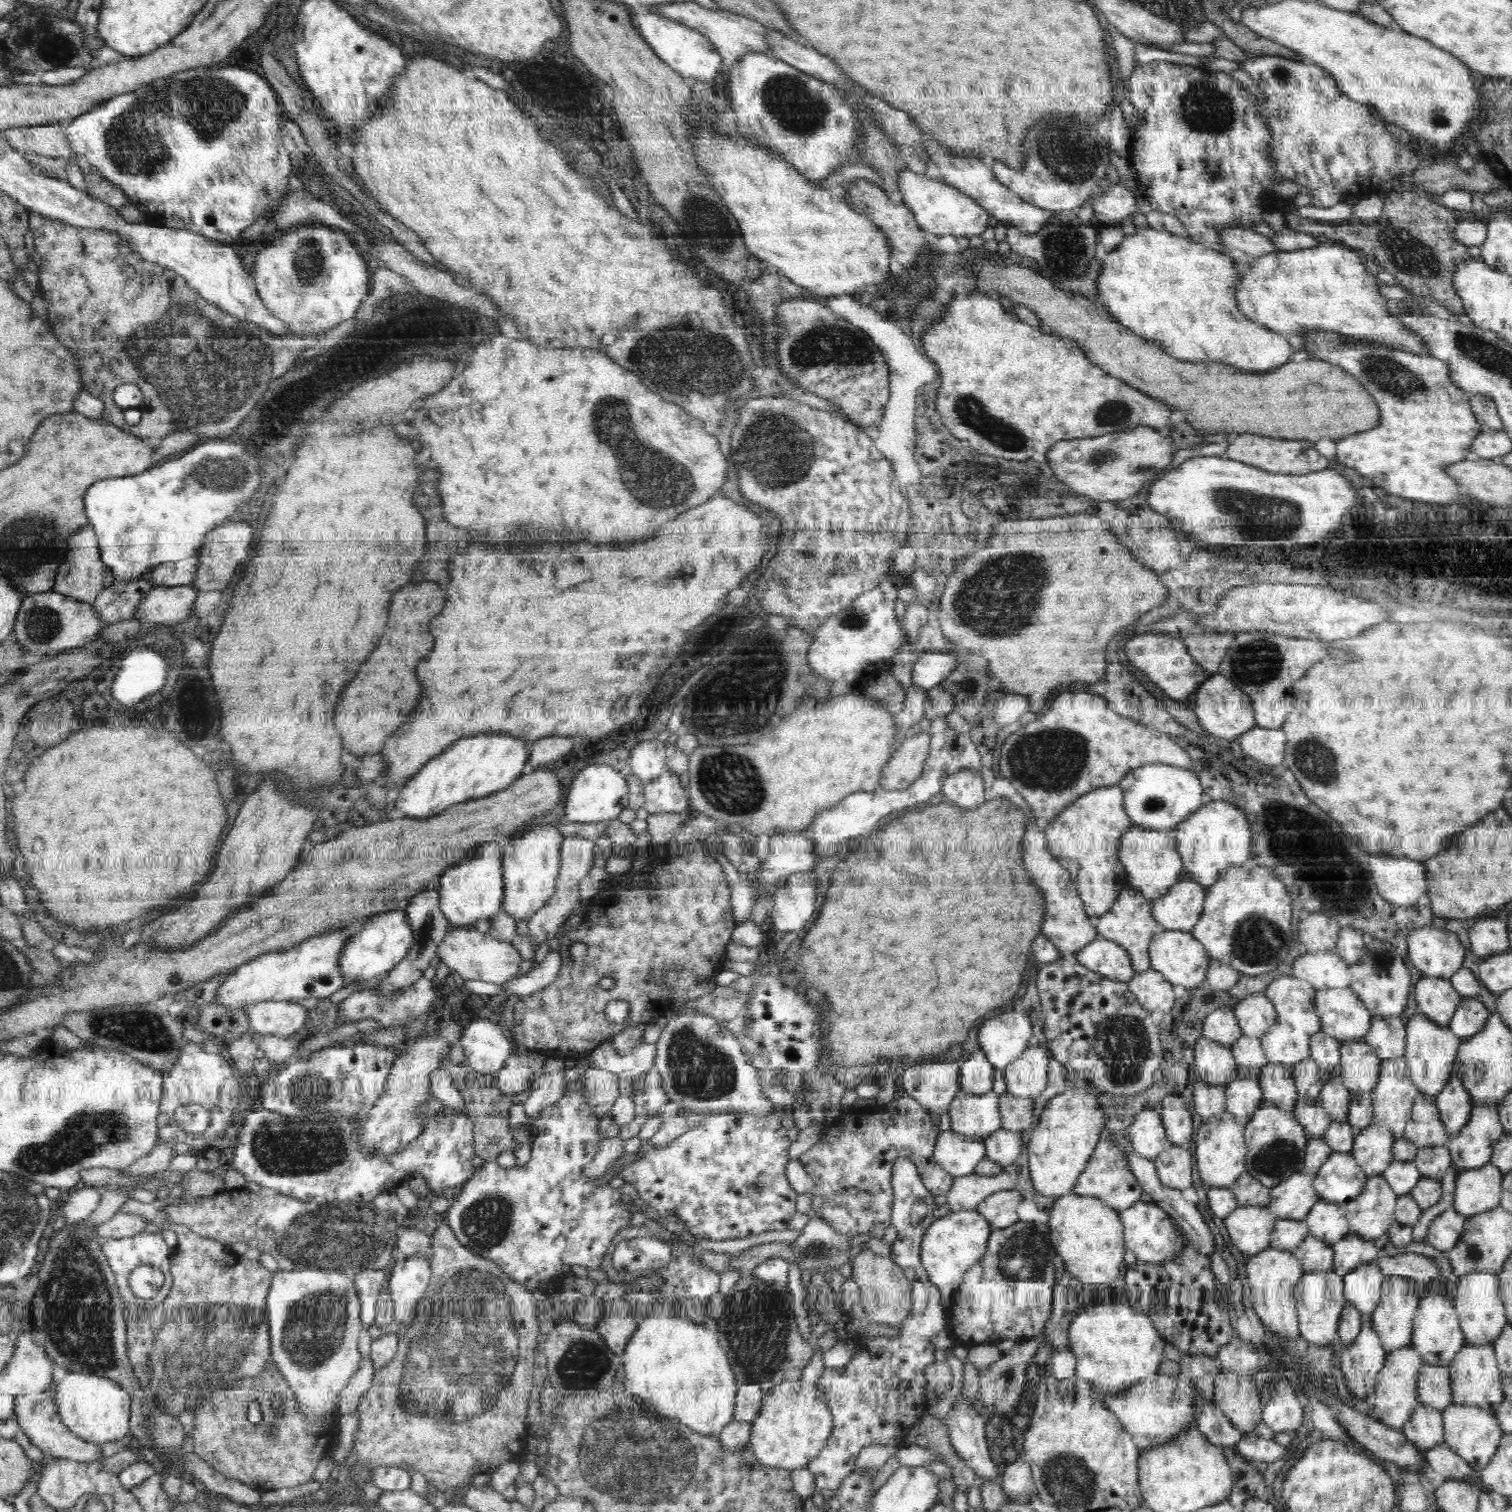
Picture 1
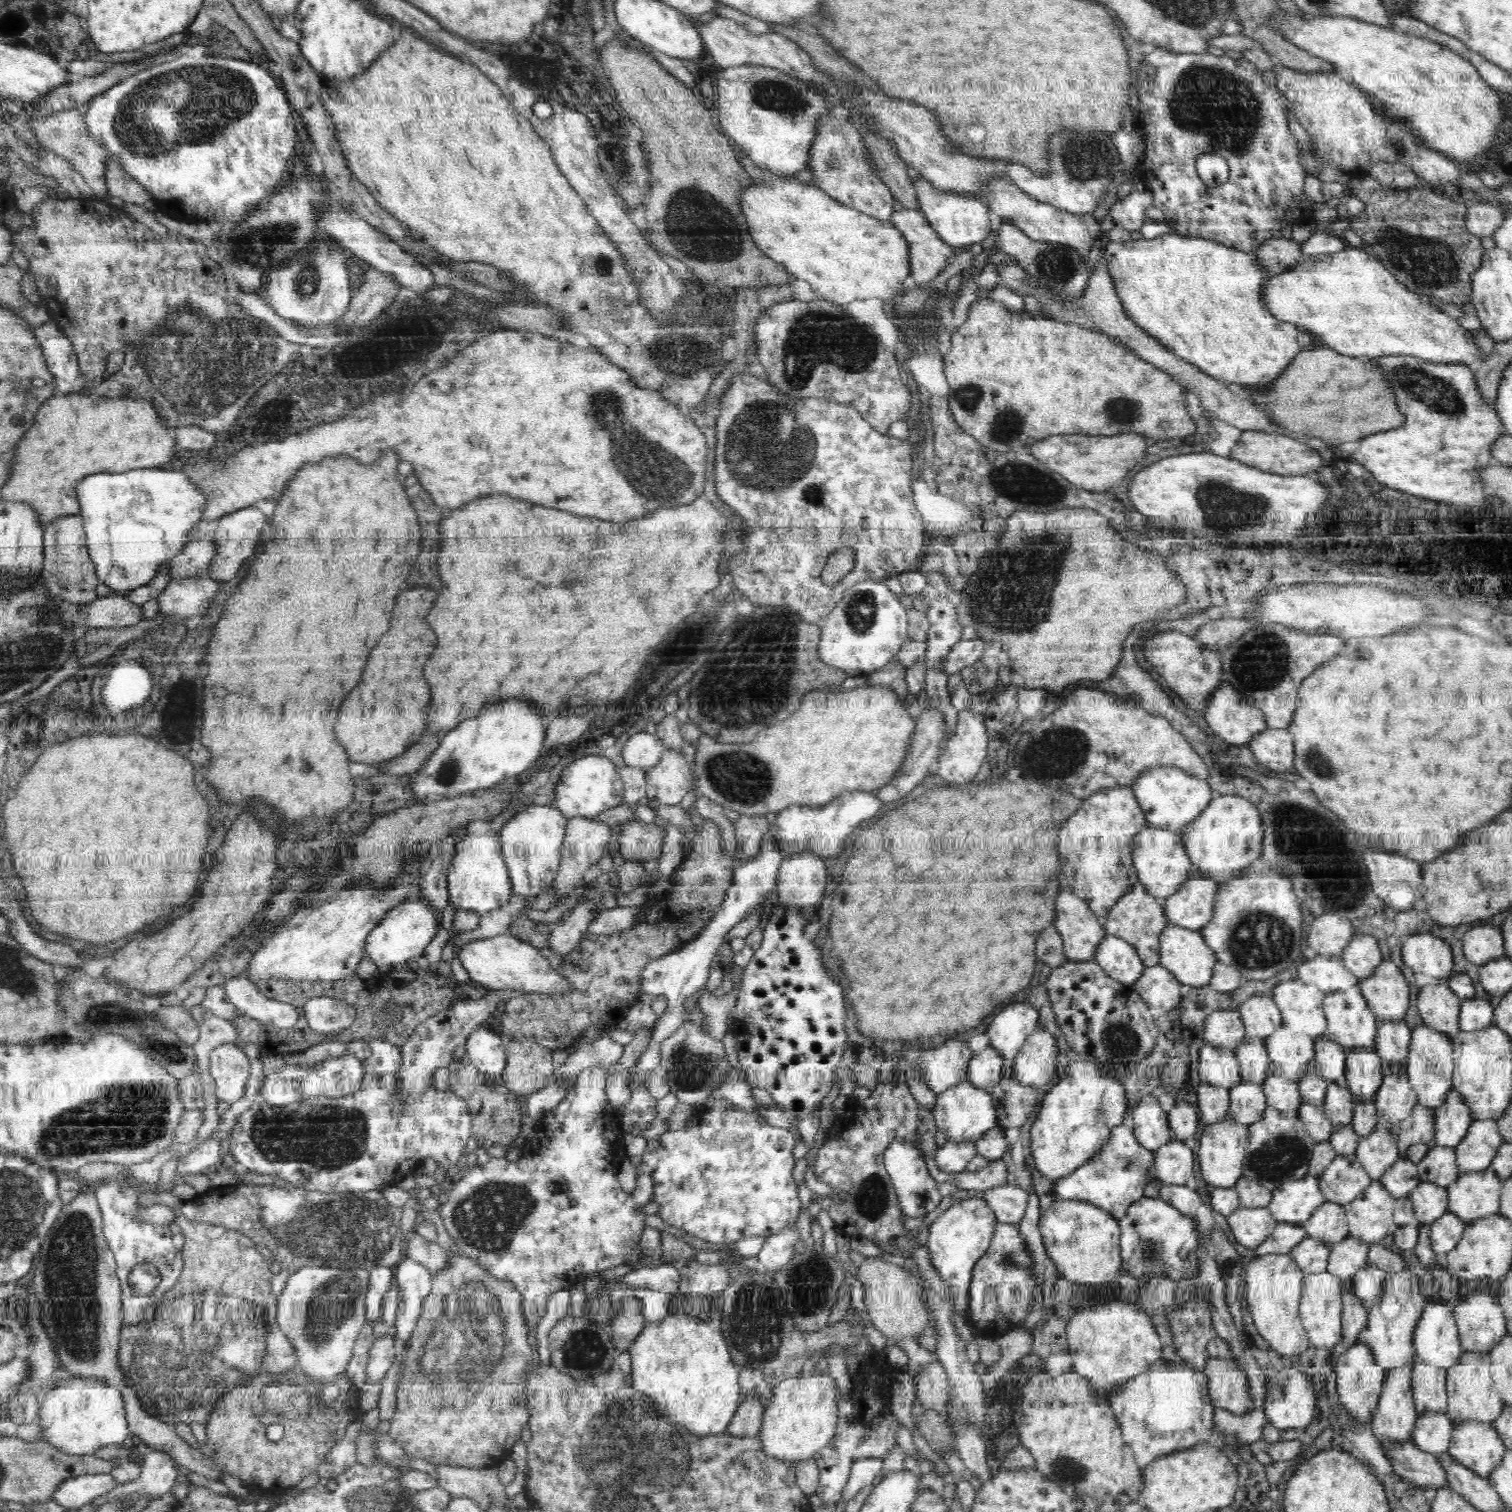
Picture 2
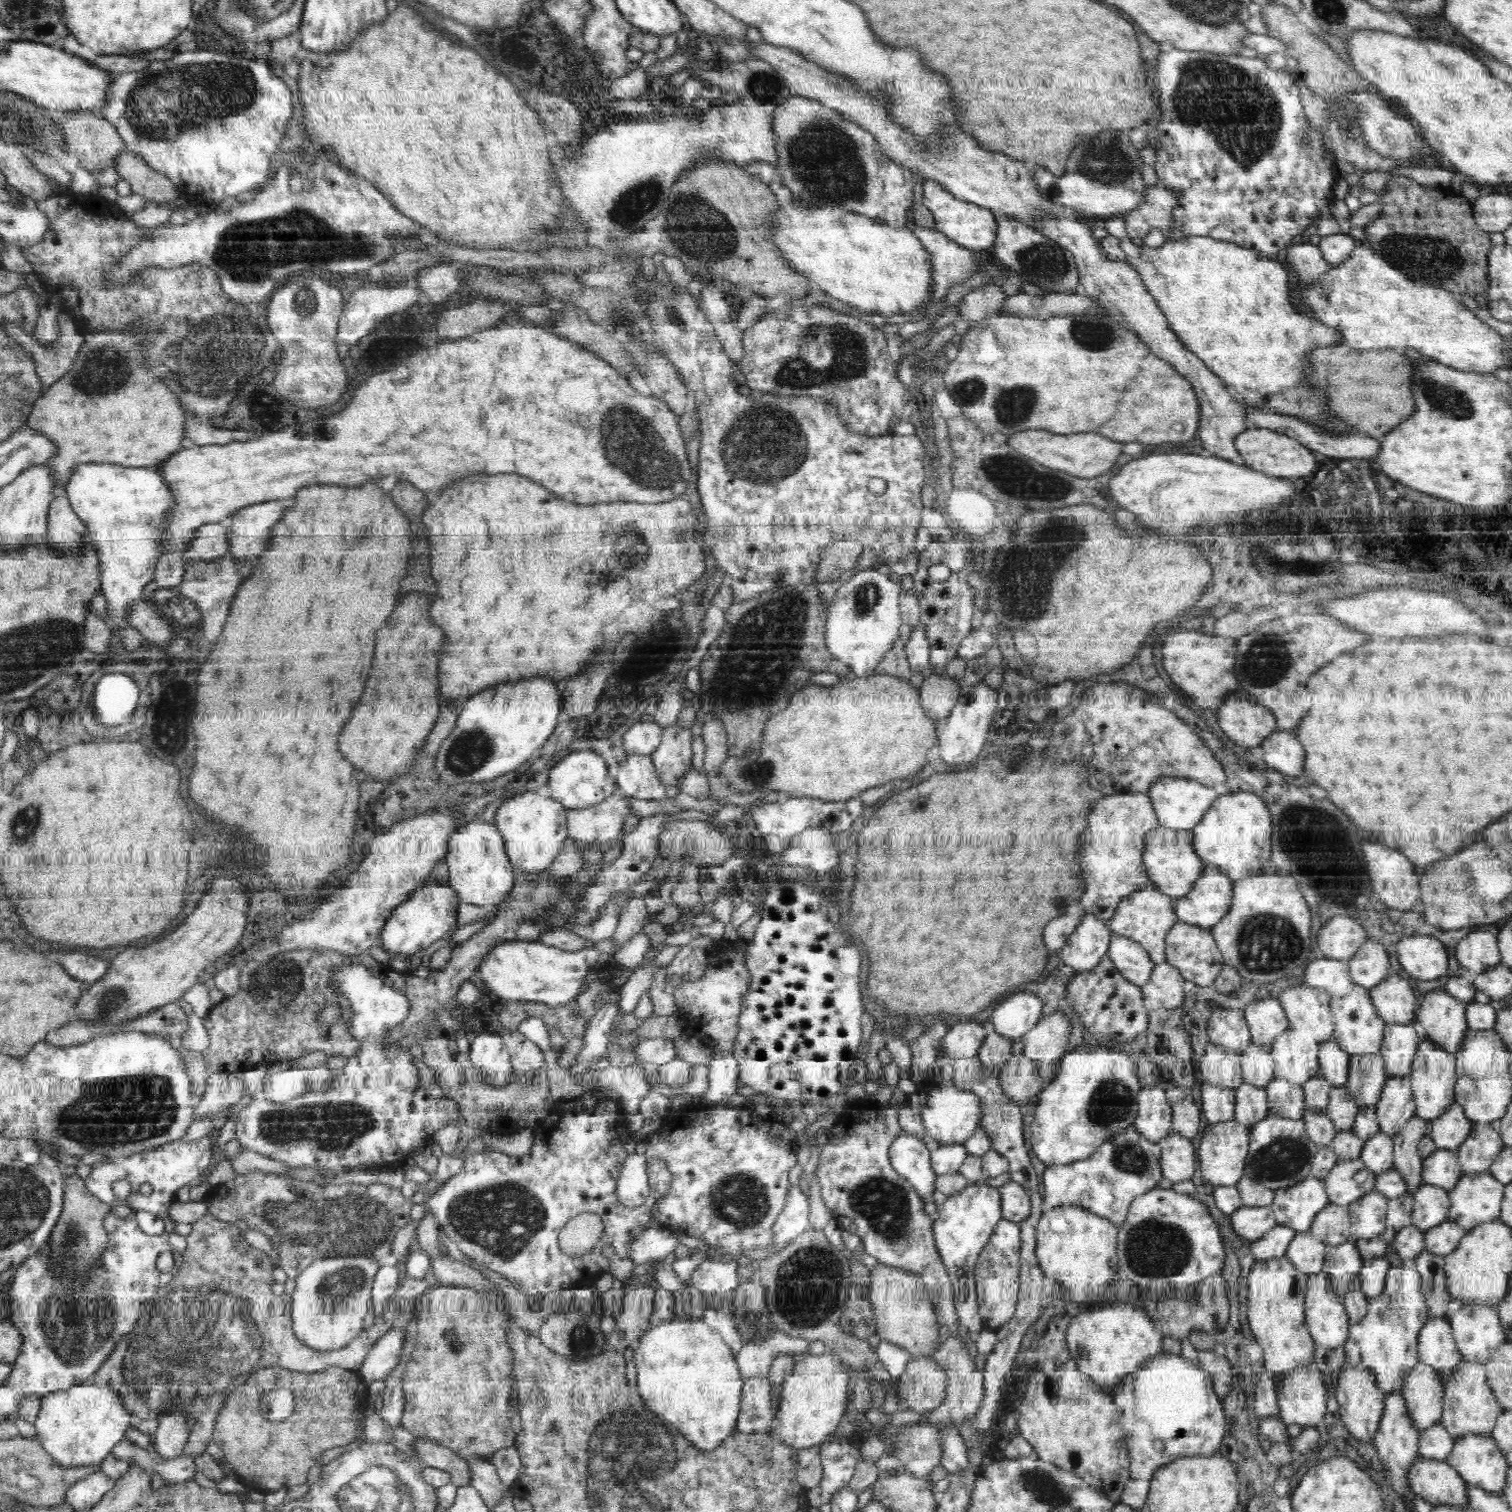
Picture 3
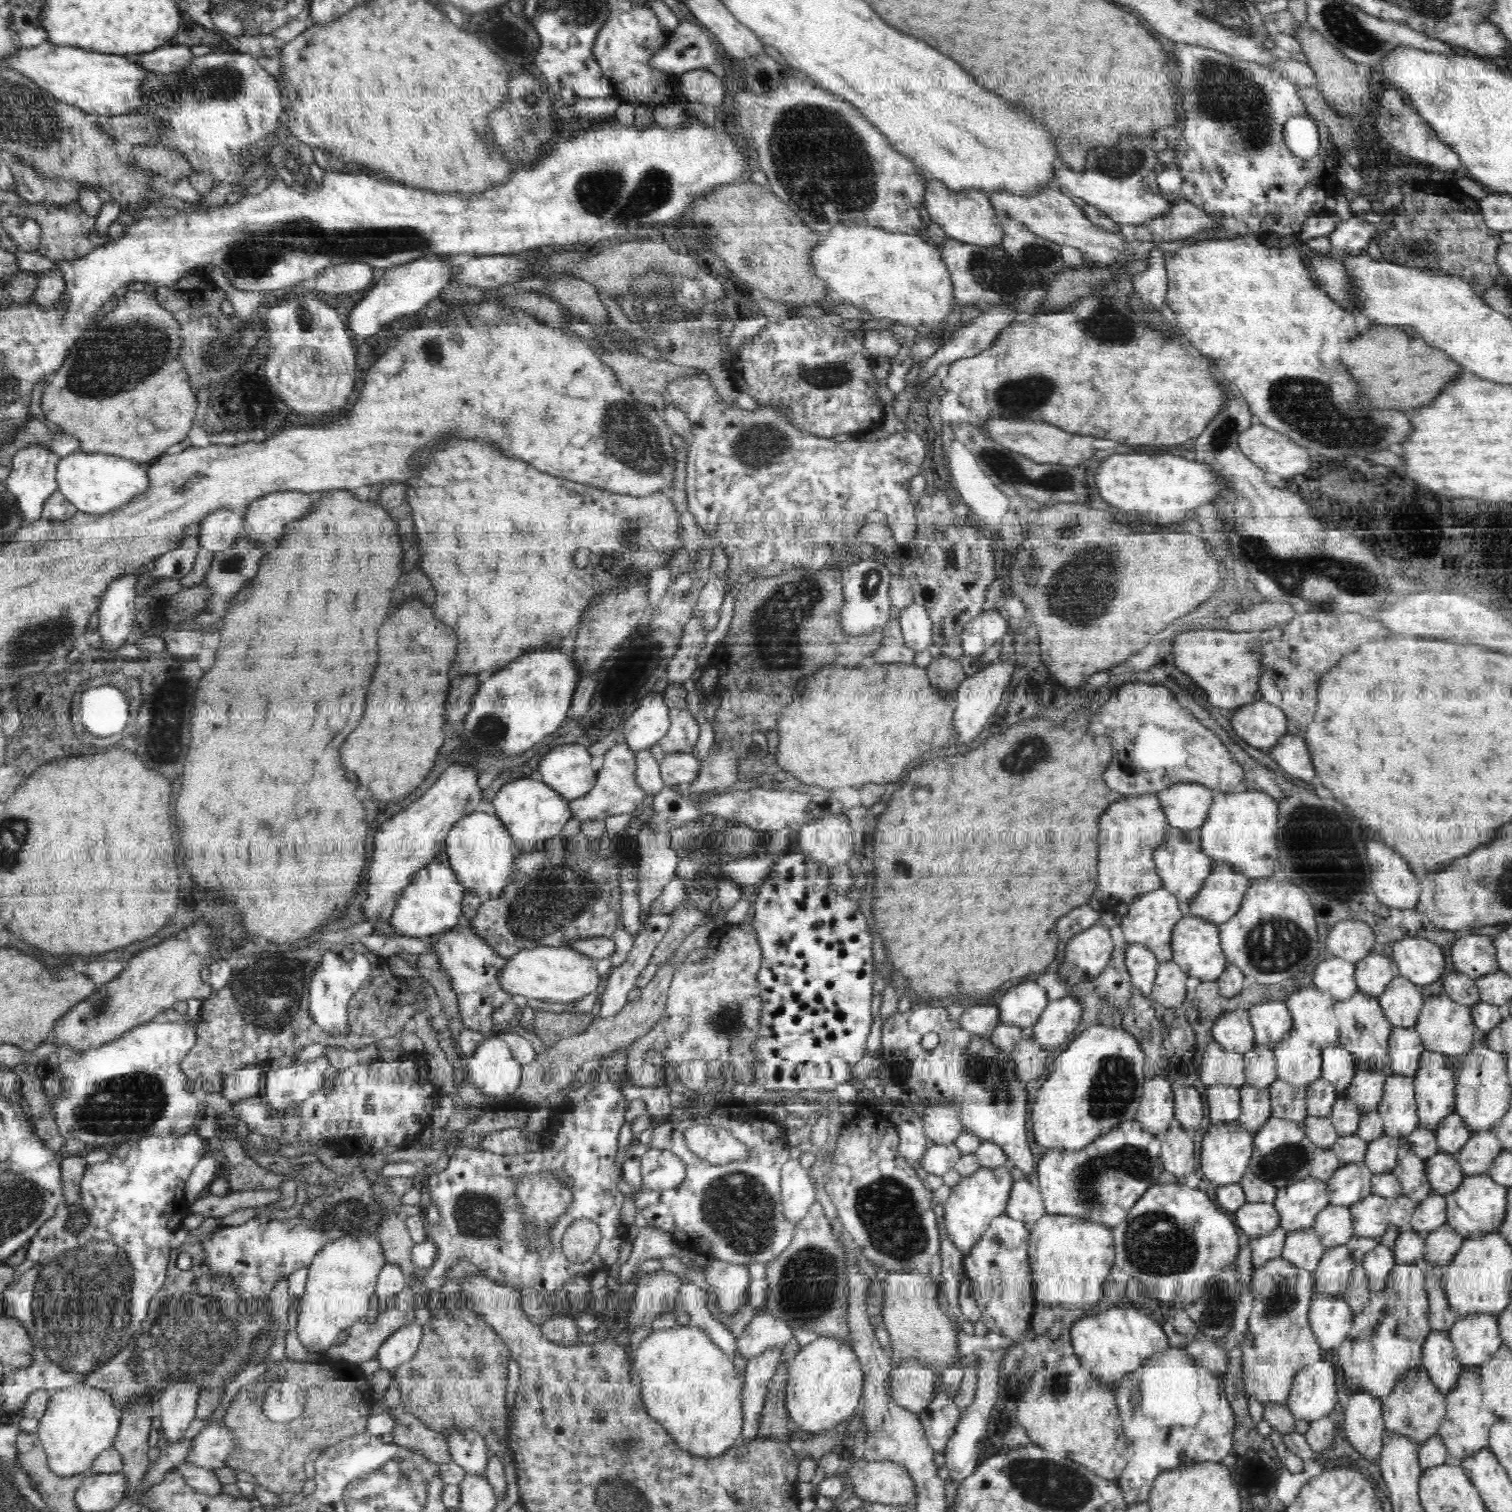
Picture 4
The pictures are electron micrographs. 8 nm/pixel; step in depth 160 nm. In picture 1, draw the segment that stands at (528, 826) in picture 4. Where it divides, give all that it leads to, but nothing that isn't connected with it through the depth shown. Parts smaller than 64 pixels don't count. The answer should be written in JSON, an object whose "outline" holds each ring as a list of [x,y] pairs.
{"outline":[[[552,824],[538,826],[512,840],[514,848],[504,850],[503,881],[504,896],[501,912],[509,914],[515,922],[530,920],[534,912],[542,908],[554,894],[556,879],[561,868],[561,845],[565,840]]]}

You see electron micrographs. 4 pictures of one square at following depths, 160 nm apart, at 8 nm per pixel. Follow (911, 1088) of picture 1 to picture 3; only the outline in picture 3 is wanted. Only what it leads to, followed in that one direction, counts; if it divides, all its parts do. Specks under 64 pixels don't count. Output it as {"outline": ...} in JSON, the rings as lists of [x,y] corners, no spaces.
{"outline":[[[960,1022],[956,1024],[942,1042],[942,1053],[950,1059],[973,1058],[985,1040],[984,1023]]]}

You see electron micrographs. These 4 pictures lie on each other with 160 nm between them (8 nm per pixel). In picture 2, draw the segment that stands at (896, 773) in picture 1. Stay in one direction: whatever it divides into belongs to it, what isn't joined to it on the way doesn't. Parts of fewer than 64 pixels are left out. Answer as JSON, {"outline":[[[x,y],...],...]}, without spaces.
{"outline":[[[926,708],[922,710],[917,718],[915,729],[913,730],[912,743],[909,746],[909,754],[905,756],[904,763],[901,764],[900,771],[889,780],[888,784],[881,786],[875,791],[876,797],[883,803],[896,801],[907,793],[912,792],[918,784],[925,780],[930,780],[928,768],[932,762],[938,759],[942,749],[943,734],[945,731],[945,720],[939,710]]]}

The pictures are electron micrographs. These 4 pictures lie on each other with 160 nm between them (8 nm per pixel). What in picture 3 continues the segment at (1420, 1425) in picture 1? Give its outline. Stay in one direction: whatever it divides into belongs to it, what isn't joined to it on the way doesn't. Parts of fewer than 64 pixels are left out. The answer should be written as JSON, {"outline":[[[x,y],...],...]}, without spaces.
{"outline":[[[1438,1421],[1432,1427],[1420,1431],[1419,1456],[1426,1459],[1446,1460],[1454,1443],[1455,1438]]]}

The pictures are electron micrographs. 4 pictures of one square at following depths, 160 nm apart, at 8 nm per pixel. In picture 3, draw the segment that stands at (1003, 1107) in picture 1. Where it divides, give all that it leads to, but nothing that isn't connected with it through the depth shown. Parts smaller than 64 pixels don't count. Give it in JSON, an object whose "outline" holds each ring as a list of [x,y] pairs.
{"outline":[[[1024,1054],[1013,1055],[998,1070],[998,1081],[1018,1107],[1034,1101],[1042,1088],[1043,1079],[1038,1074],[1038,1062],[1024,1057]]]}

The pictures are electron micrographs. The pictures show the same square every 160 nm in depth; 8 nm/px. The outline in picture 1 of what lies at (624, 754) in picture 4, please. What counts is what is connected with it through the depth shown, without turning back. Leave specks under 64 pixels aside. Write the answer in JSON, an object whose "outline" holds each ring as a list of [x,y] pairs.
{"outline":[[[566,836],[561,845],[561,868],[556,879],[555,891],[538,912],[527,921],[529,937],[536,944],[544,944],[556,936],[558,926],[561,926],[568,920],[570,912],[574,908],[582,906],[580,898],[580,881],[588,874],[593,867],[593,860],[597,853],[595,841],[580,838],[580,836]]]}

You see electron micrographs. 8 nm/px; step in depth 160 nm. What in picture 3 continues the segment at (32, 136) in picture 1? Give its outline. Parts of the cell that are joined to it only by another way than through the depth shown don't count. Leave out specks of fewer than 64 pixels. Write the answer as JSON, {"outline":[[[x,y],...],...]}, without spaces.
{"outline":[[[78,110],[61,113],[63,117],[57,120],[58,128],[61,128],[62,136],[66,139],[66,148],[79,160],[79,166],[88,172],[100,172],[114,165],[115,158],[125,151],[124,143],[120,138],[117,128],[107,120],[98,118],[92,112]]]}

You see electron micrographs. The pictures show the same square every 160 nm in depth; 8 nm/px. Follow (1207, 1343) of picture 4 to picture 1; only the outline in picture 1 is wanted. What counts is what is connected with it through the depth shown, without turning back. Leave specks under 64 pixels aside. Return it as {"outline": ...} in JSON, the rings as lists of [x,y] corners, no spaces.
{"outline":[[[1222,1371],[1214,1380],[1213,1403],[1244,1433],[1254,1431],[1261,1420],[1261,1400],[1252,1375]]]}

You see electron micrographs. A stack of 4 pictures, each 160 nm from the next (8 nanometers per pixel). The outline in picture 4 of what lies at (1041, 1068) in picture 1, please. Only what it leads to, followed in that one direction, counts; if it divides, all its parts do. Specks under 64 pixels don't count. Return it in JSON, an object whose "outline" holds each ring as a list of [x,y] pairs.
{"outline":[[[1066,996],[1049,1001],[1033,1024],[1032,1038],[1040,1045],[1040,1049],[1052,1052],[1064,1042],[1070,1042],[1078,1028],[1083,1006],[1076,996]]]}

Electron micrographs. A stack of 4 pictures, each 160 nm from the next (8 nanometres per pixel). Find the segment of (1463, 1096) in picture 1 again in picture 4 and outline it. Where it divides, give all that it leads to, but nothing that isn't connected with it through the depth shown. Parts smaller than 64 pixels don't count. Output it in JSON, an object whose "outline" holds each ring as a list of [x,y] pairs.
{"outline":[[[1456,1113],[1442,1119],[1434,1131],[1439,1150],[1452,1155],[1461,1150],[1473,1133]]]}

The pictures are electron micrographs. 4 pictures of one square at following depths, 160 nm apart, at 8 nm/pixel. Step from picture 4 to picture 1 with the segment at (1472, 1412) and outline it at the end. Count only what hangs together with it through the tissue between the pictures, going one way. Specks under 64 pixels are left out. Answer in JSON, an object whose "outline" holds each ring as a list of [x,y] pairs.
{"outline":[[[1466,1344],[1462,1347],[1462,1350],[1457,1352],[1449,1366],[1453,1402],[1468,1407],[1480,1407],[1484,1411],[1490,1411],[1490,1413],[1496,1411],[1505,1399],[1501,1387],[1501,1374],[1497,1364],[1493,1345]]]}

